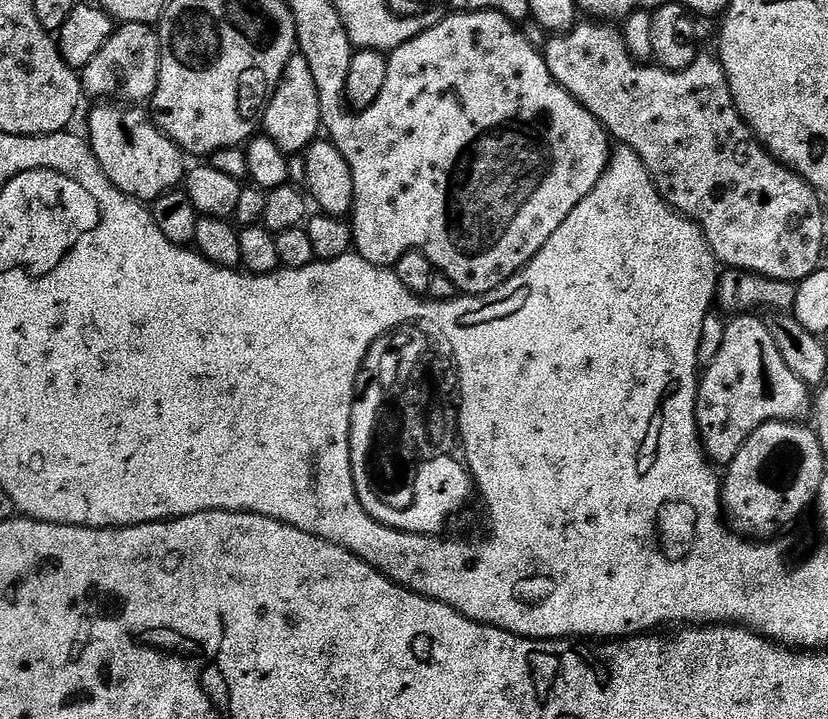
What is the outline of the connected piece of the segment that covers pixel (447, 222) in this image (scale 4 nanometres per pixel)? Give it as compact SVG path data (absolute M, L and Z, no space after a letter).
M460 12L457 16L445 15L444 19L438 21L433 28L418 34L410 42L398 46L390 53L388 69L386 70L386 86L382 86L382 94L378 98L374 98L374 102L369 108L349 110L339 99L337 99L338 101L332 100L329 104L327 101L326 106L321 107L320 123L323 131L329 132L327 135L330 137L330 143L339 149L342 158L346 158L346 162L350 166L350 174L354 174L354 206L350 213L350 223L352 225L352 242L359 256L366 258L372 264L395 266L408 251L424 252L441 277L444 275L450 283L457 284L460 287L457 289L461 293L477 296L502 286L502 282L506 282L520 269L525 268L534 258L534 254L538 254L538 250L542 250L542 246L546 246L550 234L554 234L554 230L558 230L558 226L562 226L562 222L566 222L570 210L574 210L574 206L578 206L578 202L582 202L582 198L586 198L586 194L590 194L590 190L594 190L594 186L598 186L598 178L602 178L604 171L601 168L596 168L596 158L586 158L586 152L580 152L580 146L570 146L570 134L560 134L558 130L554 130L554 116L542 116L542 104L532 104L532 88L520 88L520 39L523 36L525 33L511 19L508 21L500 12Z

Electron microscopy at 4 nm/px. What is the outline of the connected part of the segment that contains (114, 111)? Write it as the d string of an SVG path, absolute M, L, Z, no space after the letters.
M100 102L96 109L88 116L88 132L86 139L92 149L100 169L106 174L106 178L118 190L122 190L126 196L132 196L141 202L155 202L162 194L173 191L176 184L186 176L186 153L166 133L160 131L150 119L149 113L144 112L143 107L129 106L124 102Z

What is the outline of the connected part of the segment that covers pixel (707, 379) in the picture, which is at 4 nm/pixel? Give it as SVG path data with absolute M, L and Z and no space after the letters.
M740 314L727 321L725 337L717 357L703 369L696 389L696 425L704 451L717 465L727 466L744 443L768 420L795 421L810 408L810 388L800 380L779 353L767 323L756 314Z

